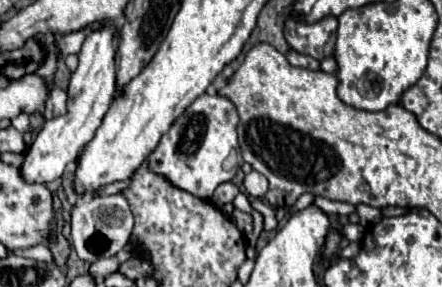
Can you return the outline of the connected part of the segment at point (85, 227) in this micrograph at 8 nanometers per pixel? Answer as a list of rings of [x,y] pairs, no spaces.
[[[121,194],[95,196],[87,202],[77,202],[71,210],[71,244],[81,260],[95,262],[99,258],[111,258],[125,248],[133,230],[133,214],[127,200]]]

